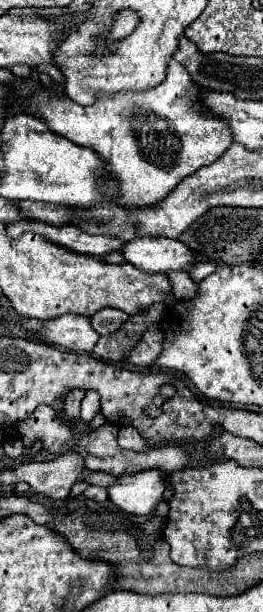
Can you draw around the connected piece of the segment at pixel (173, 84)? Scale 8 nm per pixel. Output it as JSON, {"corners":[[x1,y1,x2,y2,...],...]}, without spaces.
{"corners":[[170,59,162,85,146,93,102,93,94,105,82,107,66,95,38,91,20,109,44,119,52,133,94,149,106,161,106,169,118,177,122,197,130,205,154,205,154,201,166,199,184,177,216,161,234,143,230,127,202,107,198,91,190,73,176,59]]}

